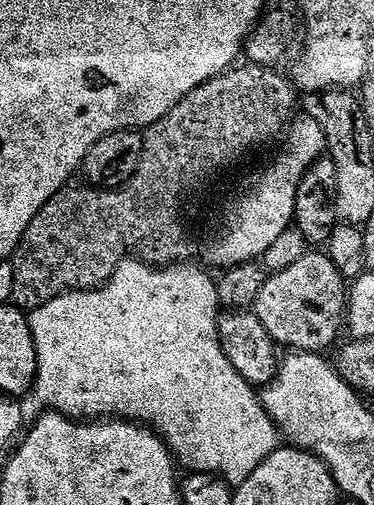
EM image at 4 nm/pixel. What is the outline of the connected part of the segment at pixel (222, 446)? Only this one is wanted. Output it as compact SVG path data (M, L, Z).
M127 259L119 264L118 269L111 274L111 278L98 289L90 291L68 291L66 295L59 295L53 301L41 305L36 311L30 312L29 322L35 353L37 370L35 383L30 391L22 396L21 406L23 414L28 420L34 421L44 413L58 413L76 421L95 421L100 417L118 417L124 421L134 421L146 425L167 445L168 451L180 464L187 466L188 472L204 471L210 475L221 475L226 483L238 485L245 482L264 461L278 451L281 446L279 428L267 416L256 388L233 369L229 357L219 344L219 289L214 278L210 279L199 267L189 267L187 263L163 265L156 267L135 259Z

